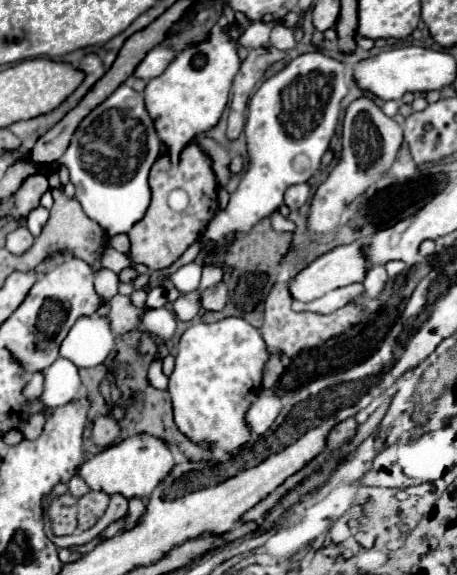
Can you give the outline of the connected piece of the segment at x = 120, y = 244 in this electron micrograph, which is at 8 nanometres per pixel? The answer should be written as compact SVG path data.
M116 235L110 239L110 247L114 247L116 251L128 255L130 253L130 240L126 235Z

